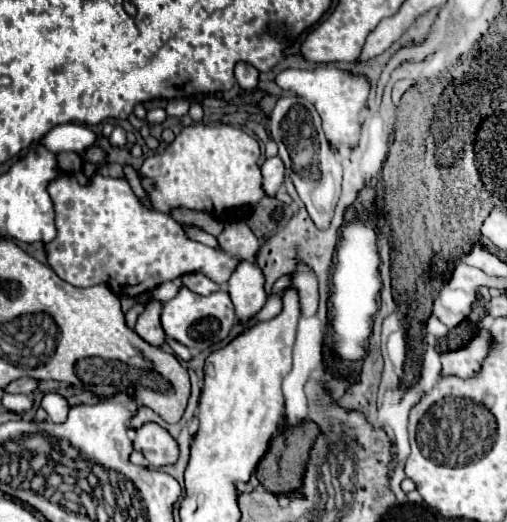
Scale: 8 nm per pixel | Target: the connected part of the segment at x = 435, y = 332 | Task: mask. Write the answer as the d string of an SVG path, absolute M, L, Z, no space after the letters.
M431 315L429 321L427 321L427 343L429 343L431 347L435 347L437 341L439 341L441 337L445 337L447 333L449 333L449 329L447 329L435 315Z

